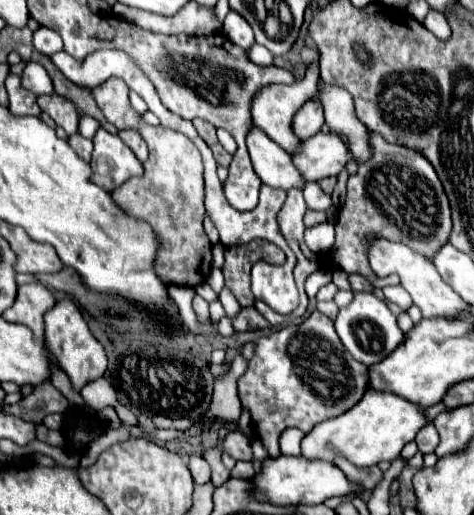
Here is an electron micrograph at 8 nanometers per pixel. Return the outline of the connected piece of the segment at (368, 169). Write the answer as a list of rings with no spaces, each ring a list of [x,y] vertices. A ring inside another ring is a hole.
[[[369,131],[369,145],[373,145],[373,157],[369,161],[357,161],[357,173],[349,175],[347,181],[347,199],[343,207],[339,209],[337,219],[337,239],[333,249],[327,253],[327,257],[319,257],[313,251],[309,251],[304,241],[304,214],[307,206],[303,193],[298,188],[292,188],[287,192],[286,201],[277,215],[280,230],[287,241],[287,245],[297,255],[295,265],[295,281],[301,293],[301,303],[291,315],[279,315],[263,301],[256,300],[255,308],[273,327],[291,323],[293,319],[299,319],[307,309],[307,295],[303,289],[303,283],[307,275],[311,275],[317,269],[343,269],[345,273],[359,273],[369,279],[373,287],[387,287],[397,285],[397,277],[377,277],[373,269],[369,269],[369,257],[367,249],[371,245],[371,237],[389,237],[391,241],[407,243],[413,251],[425,255],[429,261],[433,261],[433,253],[441,249],[449,241],[451,235],[451,207],[449,199],[445,195],[445,189],[433,169],[429,165],[427,157],[423,153],[409,149],[405,145],[389,143],[379,133]]]

